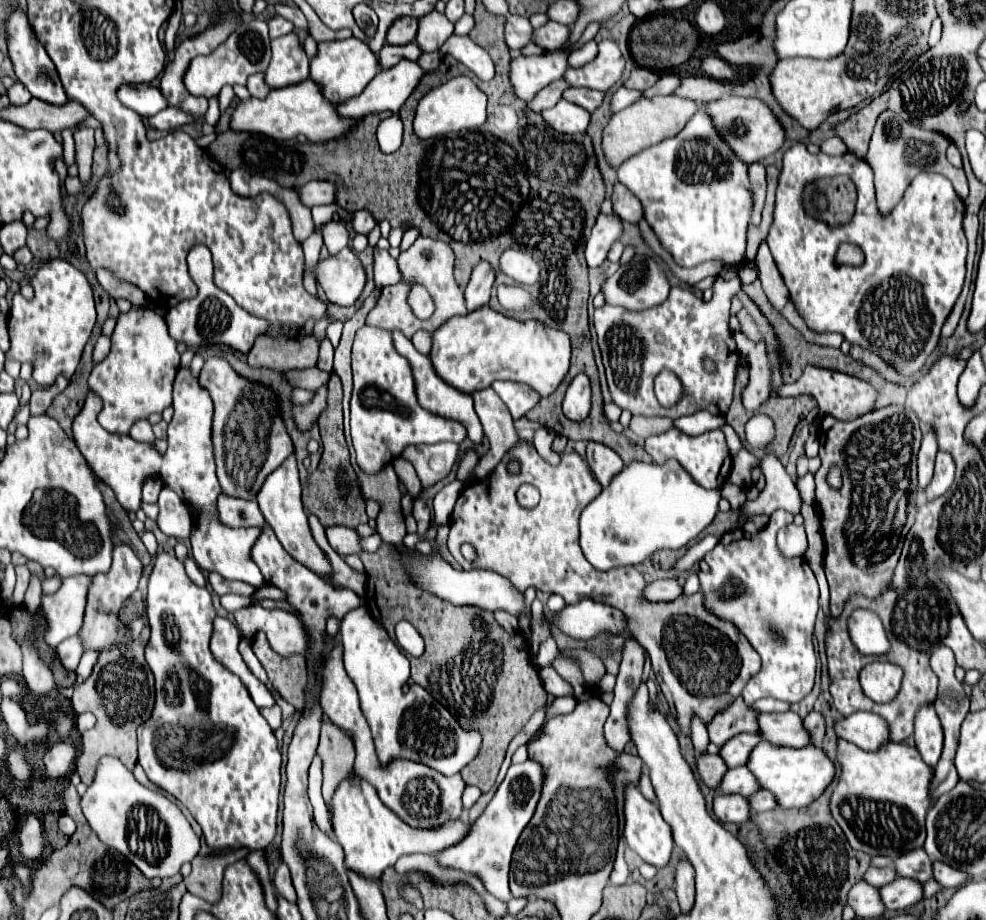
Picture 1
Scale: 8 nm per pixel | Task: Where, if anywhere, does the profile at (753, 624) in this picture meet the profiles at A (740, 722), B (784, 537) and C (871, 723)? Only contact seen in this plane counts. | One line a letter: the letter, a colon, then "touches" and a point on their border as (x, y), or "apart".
A: touches (744, 700)
B: touches (778, 548)
C: apart

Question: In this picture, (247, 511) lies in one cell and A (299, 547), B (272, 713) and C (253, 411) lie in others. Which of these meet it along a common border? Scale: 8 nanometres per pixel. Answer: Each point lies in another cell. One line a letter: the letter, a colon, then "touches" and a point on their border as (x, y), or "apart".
A: touches (261, 511)
B: apart
C: touches (237, 497)

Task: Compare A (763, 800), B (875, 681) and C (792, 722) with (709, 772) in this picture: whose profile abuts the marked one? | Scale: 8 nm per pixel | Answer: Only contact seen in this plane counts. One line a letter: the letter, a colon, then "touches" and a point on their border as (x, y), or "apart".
A: apart
B: apart
C: apart

